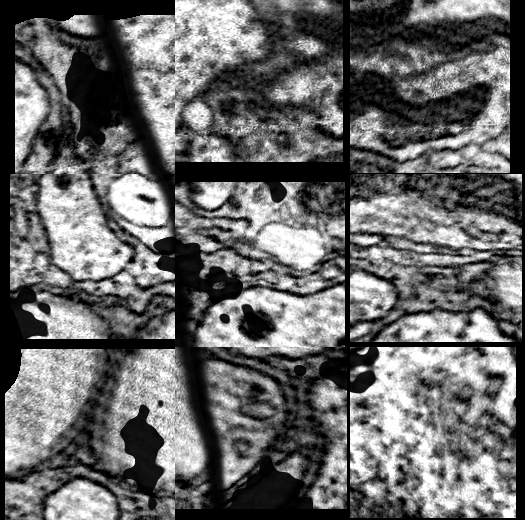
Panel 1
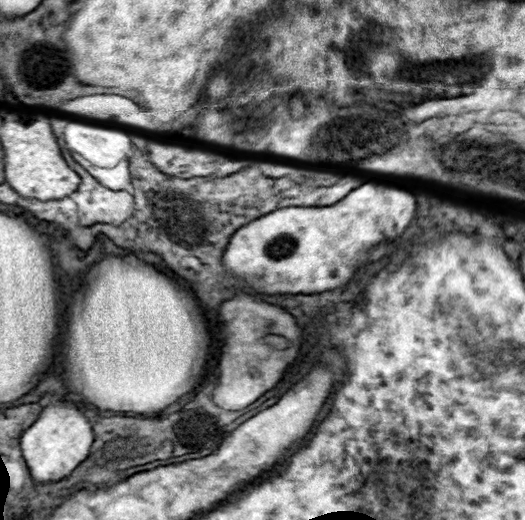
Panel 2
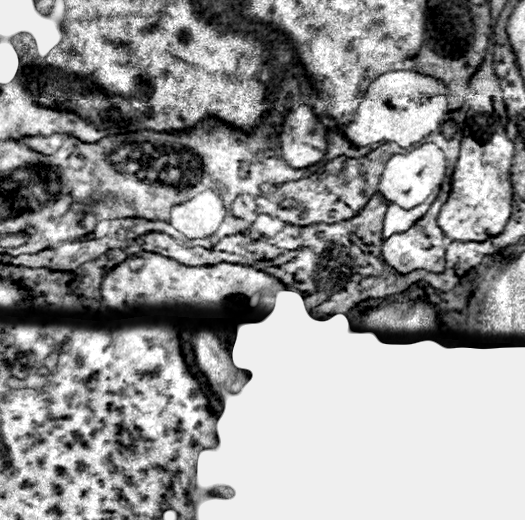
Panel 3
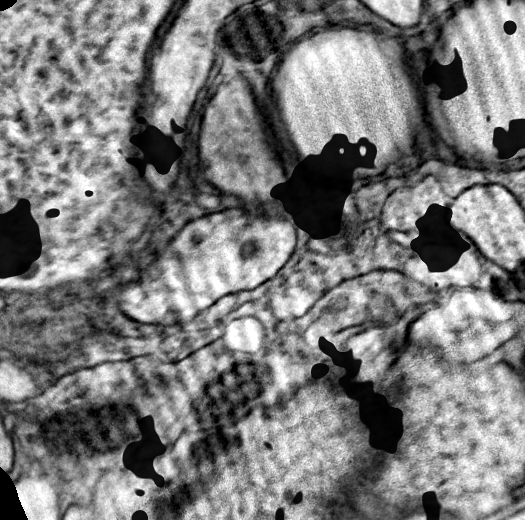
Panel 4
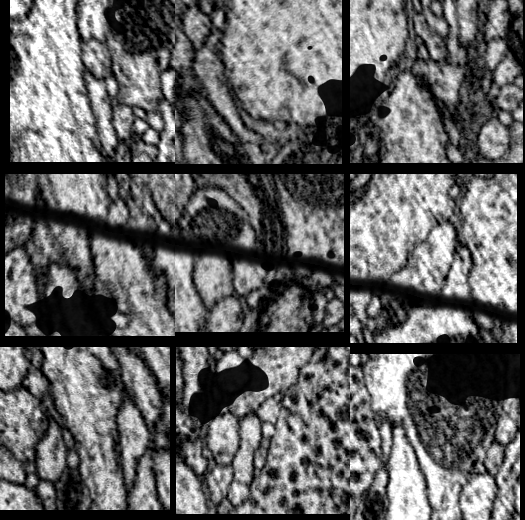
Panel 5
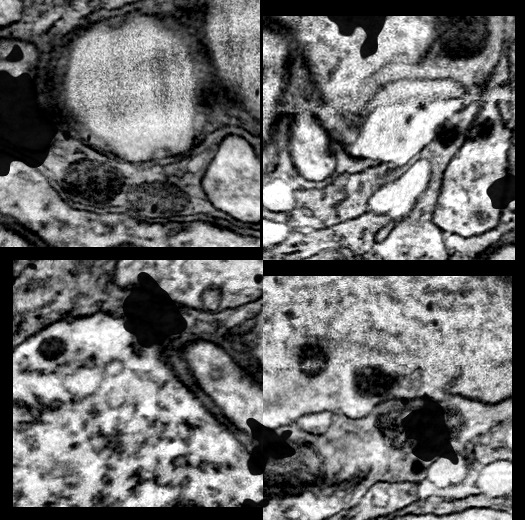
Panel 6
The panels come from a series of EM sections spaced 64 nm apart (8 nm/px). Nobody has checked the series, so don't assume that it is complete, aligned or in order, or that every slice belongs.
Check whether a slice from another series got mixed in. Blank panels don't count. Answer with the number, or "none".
5

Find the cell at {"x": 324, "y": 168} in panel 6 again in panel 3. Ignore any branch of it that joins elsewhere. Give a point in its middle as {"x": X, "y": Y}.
{"x": 303, "y": 140}

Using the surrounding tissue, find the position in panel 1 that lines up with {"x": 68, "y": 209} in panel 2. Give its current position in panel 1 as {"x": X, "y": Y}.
{"x": 122, "y": 282}

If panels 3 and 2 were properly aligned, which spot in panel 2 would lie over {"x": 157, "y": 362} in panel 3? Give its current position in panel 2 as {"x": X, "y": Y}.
{"x": 380, "y": 374}

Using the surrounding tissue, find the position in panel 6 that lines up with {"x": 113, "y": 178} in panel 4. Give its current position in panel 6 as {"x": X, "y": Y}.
{"x": 173, "y": 386}

